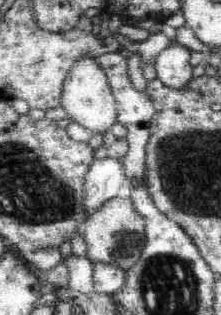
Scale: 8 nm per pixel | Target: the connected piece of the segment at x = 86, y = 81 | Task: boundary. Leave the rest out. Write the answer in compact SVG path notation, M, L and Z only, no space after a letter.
M97 57L81 58L69 72L63 86L61 106L67 110L71 120L75 120L91 132L103 134L105 130L111 130L117 121L116 101L109 87L107 74L101 70L101 65L97 65Z

